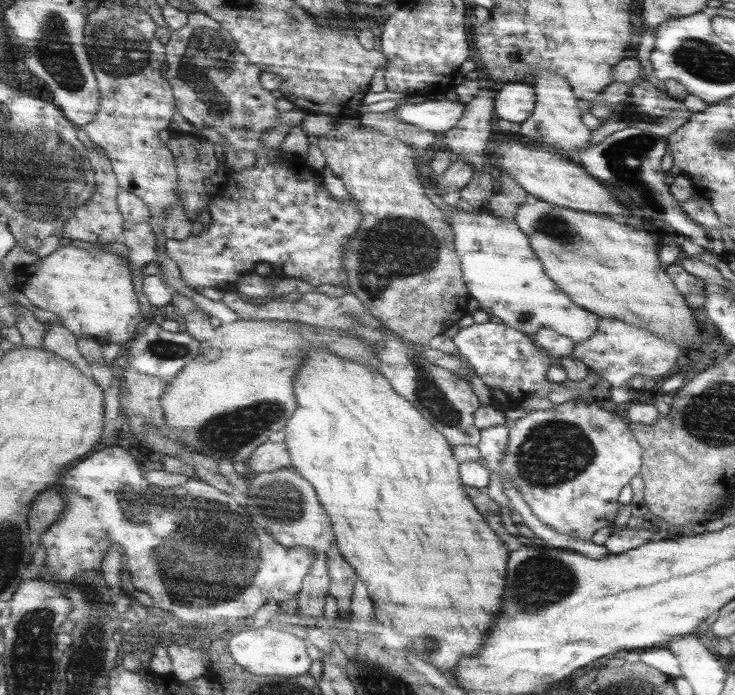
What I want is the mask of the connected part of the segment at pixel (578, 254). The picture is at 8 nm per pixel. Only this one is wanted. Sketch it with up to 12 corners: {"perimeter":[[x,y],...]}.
{"perimeter":[[536,199],[513,221],[576,306],[687,357],[696,318],[641,226]]}

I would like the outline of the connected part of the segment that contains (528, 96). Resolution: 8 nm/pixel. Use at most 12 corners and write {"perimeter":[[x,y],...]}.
{"perimeter":[[531,84],[496,88],[494,112],[523,122],[534,107]]}

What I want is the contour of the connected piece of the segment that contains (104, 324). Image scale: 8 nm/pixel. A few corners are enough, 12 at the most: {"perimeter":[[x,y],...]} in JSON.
{"perimeter":[[64,242],[17,272],[78,338],[126,348],[140,324],[130,260]]}

